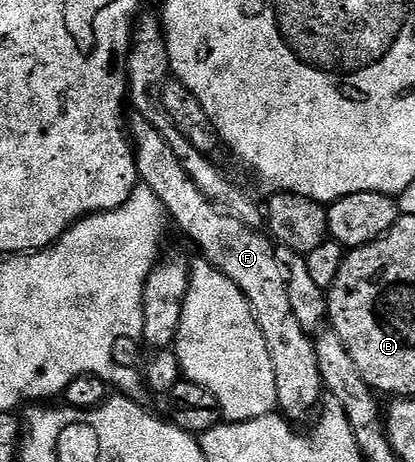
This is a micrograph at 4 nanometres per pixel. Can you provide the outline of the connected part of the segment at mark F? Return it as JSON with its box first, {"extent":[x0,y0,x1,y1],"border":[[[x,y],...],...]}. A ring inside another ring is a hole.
{"extent":[130,116,322,423],"border":[[[137,116],[134,121],[130,125],[130,140],[136,154],[137,178],[148,185],[150,191],[154,191],[154,195],[164,204],[164,211],[171,224],[176,224],[200,248],[199,256],[230,278],[250,303],[270,351],[279,412],[293,423],[304,421],[308,416],[311,418],[322,401],[316,346],[298,319],[294,319],[286,269],[280,263],[277,250],[272,250],[273,244],[263,232],[249,229],[238,219],[213,207],[206,195],[198,191],[194,179],[186,175],[182,163],[178,163],[178,155],[170,151],[170,145],[161,133],[142,117]]]}

